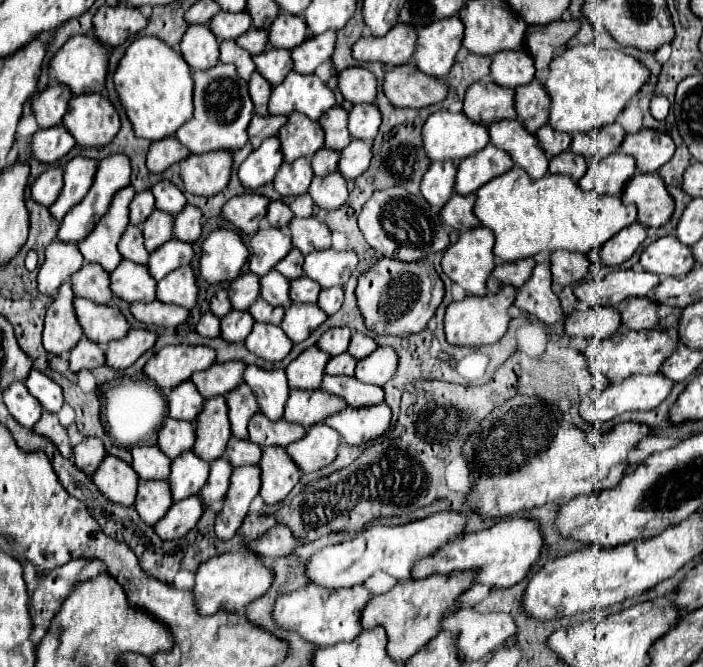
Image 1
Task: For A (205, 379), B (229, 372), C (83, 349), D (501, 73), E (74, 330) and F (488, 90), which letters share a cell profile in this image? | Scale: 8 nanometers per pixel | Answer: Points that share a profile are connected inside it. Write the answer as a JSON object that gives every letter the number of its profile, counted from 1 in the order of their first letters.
{"A":1,"B":1,"C":2,"D":3,"E":4,"F":5}

